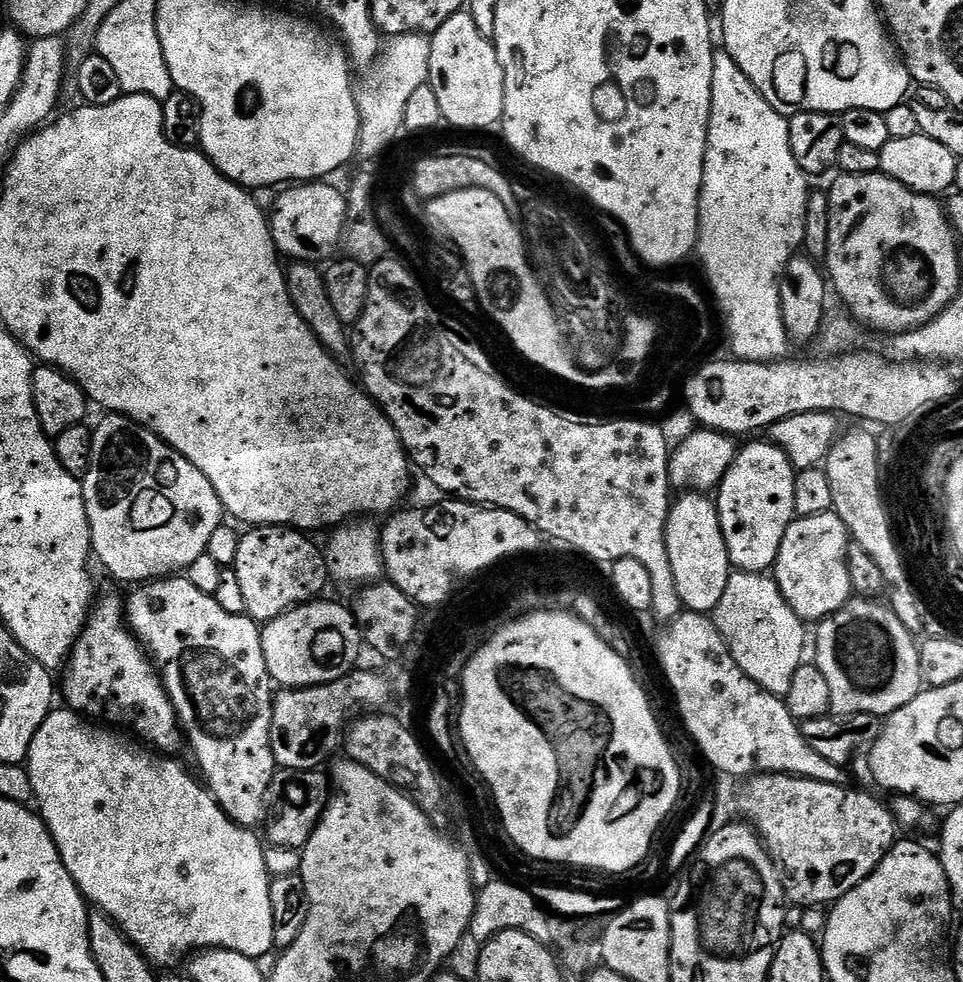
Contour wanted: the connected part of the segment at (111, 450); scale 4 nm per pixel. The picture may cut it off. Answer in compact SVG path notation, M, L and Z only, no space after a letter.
M108 414L92 434L90 466L82 477L84 505L90 522L92 552L116 580L127 586L172 578L183 573L194 558L205 555L214 530L225 523L226 513L214 486L180 452L124 416Z

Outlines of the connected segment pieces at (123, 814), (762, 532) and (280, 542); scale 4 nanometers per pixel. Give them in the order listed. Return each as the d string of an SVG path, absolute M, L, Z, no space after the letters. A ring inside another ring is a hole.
M60 706L49 712L42 726L38 726L28 747L26 767L30 774L30 786L35 803L37 805L40 803L39 815L48 826L48 833L60 852L70 878L74 878L85 901L92 906L97 904L100 907L97 909L112 919L113 924L124 933L125 938L133 944L136 951L148 961L149 965L176 964L183 956L191 957L197 950L214 948L225 948L253 958L269 955L273 951L274 914L270 906L270 890L268 889L270 877L264 861L265 845L262 840L260 844L255 831L241 828L239 824L230 820L207 787L195 775L194 777L188 776L187 770L176 761L176 758L165 758L133 742L127 735L117 734L104 726L97 726L80 713L73 712L71 708Z
M763 443L748 444L745 448L743 445L737 451L714 496L728 562L737 572L767 573L776 563L786 530L797 519L794 510L797 469L777 444Z
M252 526L241 535L234 567L250 619L273 620L300 604L311 604L323 593L324 557L312 540L315 539L287 526Z

